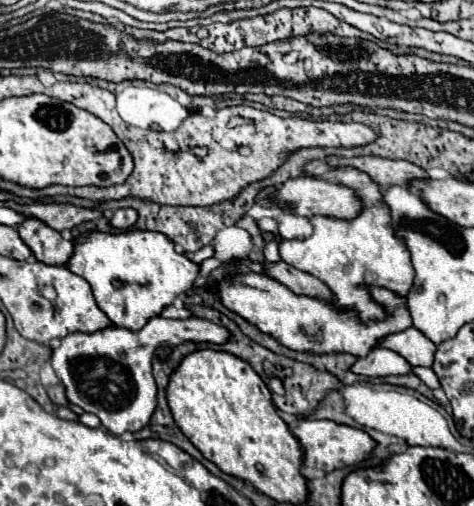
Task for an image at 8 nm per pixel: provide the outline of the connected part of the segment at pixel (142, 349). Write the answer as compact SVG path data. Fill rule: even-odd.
M156 315L138 331L112 325L94 333L70 333L52 349L50 363L66 387L68 401L94 413L110 433L122 435L126 431L136 433L148 425L148 419L156 409L156 383L150 361L158 347L184 341L210 341L220 345L224 339L228 339L228 331L206 319L166 319Z

